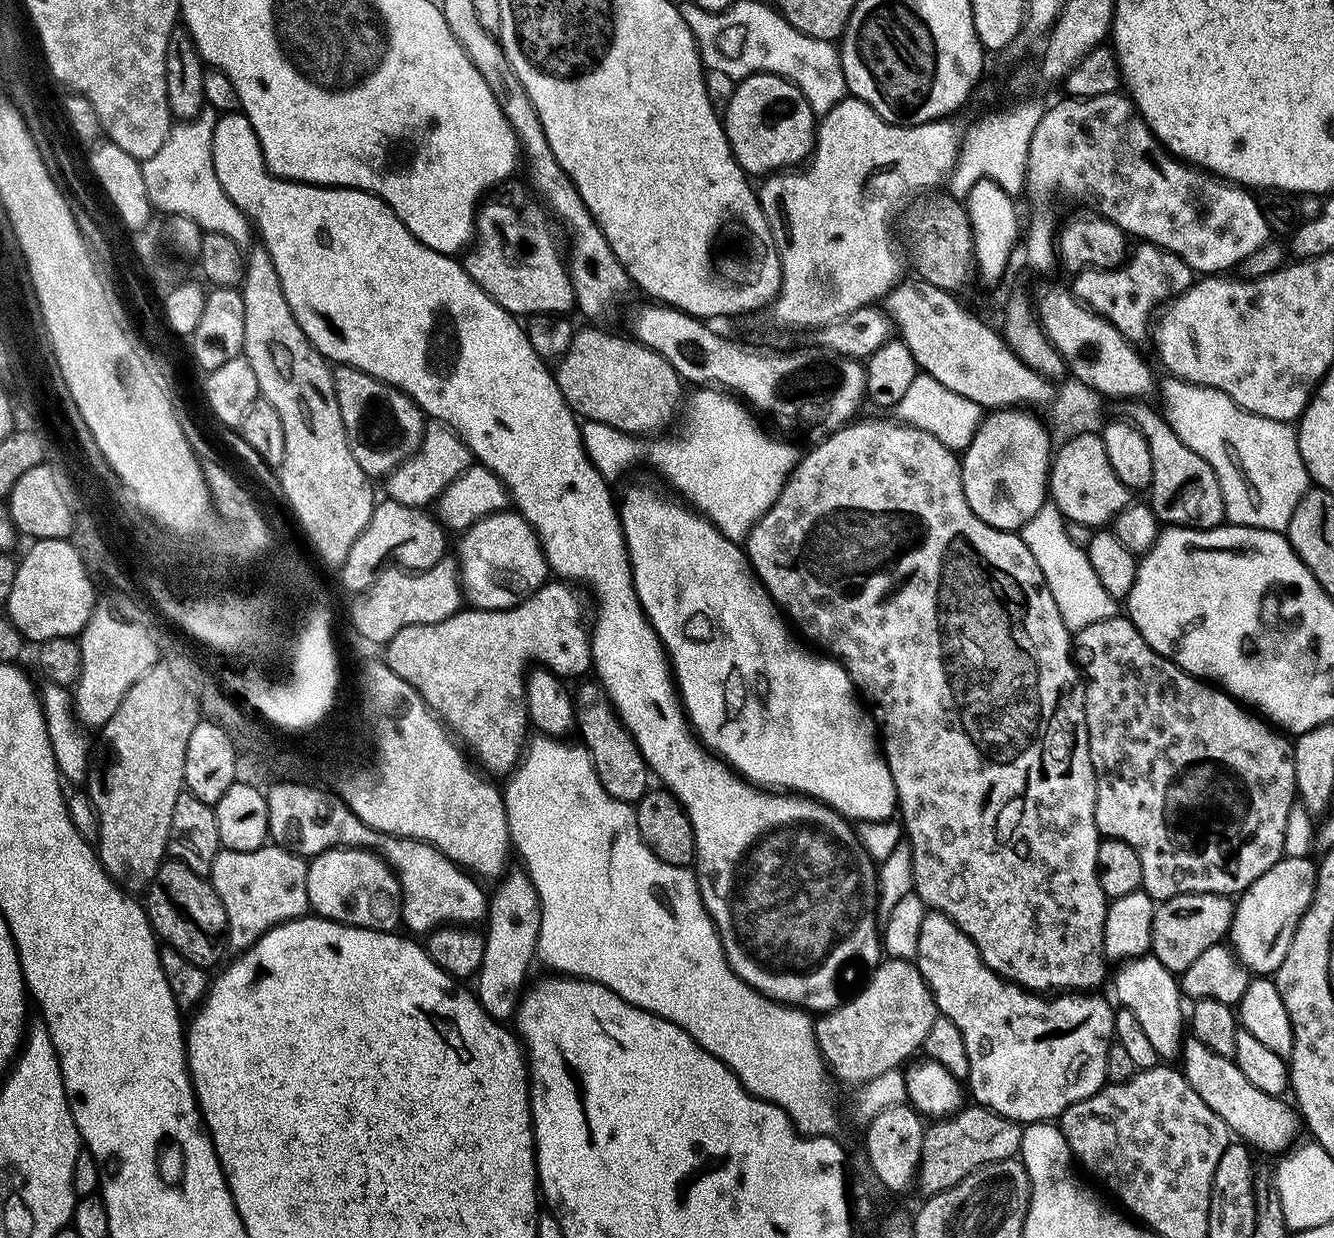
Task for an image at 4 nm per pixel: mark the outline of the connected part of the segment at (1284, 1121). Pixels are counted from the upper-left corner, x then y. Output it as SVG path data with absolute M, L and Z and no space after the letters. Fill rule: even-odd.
M1193 1039L1185 1043L1182 1048L1182 1071L1200 1098L1224 1122L1229 1131L1236 1133L1241 1141L1253 1149L1260 1149L1266 1154L1285 1153L1291 1147L1291 1140L1300 1127L1300 1118L1297 1111L1281 1099L1270 1095L1252 1085L1244 1073L1237 1071L1235 1059L1224 1059L1216 1056L1200 1040Z

